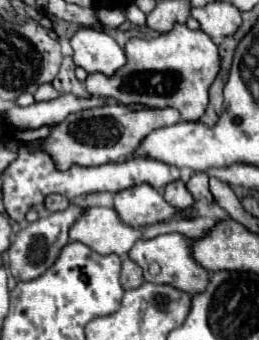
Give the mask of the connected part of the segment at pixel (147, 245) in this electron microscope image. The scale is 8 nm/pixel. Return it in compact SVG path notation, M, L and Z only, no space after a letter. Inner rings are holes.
M163 234L163 236L151 238L151 240L137 240L137 244L129 250L129 258L145 270L145 280L149 280L153 284L169 284L181 292L187 292L189 296L205 292L205 288L209 284L209 270L205 270L193 258L193 240L189 240L183 234ZM151 260L161 266L159 276L149 276L147 268L149 268Z

